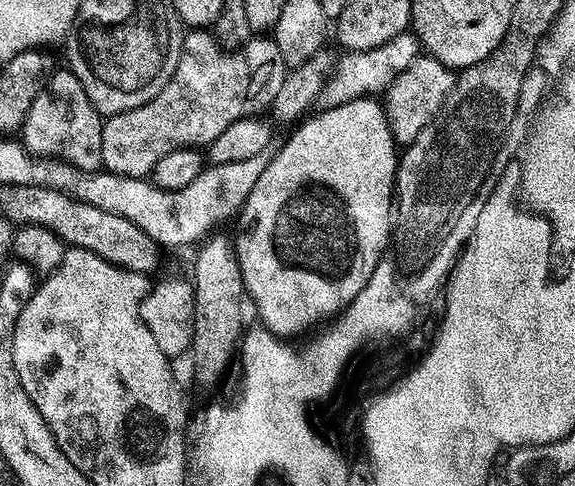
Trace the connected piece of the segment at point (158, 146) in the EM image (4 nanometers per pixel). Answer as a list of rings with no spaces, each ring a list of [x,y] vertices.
[[[189,30],[182,41],[178,65],[164,88],[153,99],[146,101],[146,105],[138,105],[138,109],[130,109],[126,113],[109,115],[103,120],[103,170],[135,179],[151,176],[152,170],[158,161],[162,161],[162,157],[166,157],[166,153],[174,153],[174,149],[183,147],[203,148],[230,125],[234,125],[234,121],[267,112],[274,97],[278,97],[285,74],[286,64],[275,38],[253,37],[247,43],[229,49],[216,40],[211,30]]]

